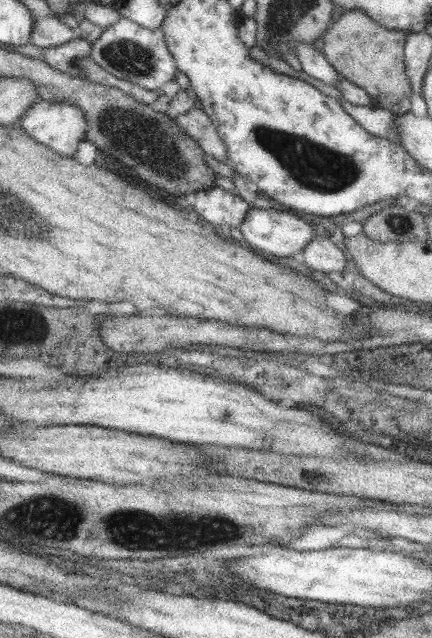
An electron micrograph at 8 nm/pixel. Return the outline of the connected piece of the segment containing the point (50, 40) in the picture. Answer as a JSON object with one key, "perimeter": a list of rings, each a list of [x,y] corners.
{"perimeter":[[[56,16],[33,18],[29,42],[37,47],[53,47],[77,37],[77,30],[59,22]]]}

